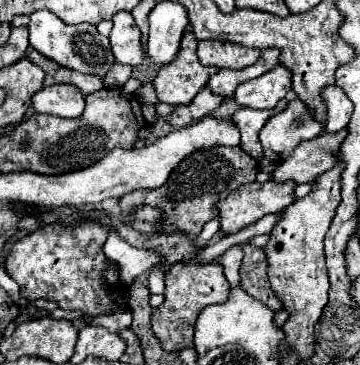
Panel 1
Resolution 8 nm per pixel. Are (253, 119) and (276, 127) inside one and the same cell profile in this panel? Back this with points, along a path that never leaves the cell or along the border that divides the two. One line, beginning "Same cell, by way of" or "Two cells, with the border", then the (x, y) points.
Two cells, with the border (265, 159), (259, 138), (260, 131), (270, 117), (276, 116), (287, 107), (290, 98)

